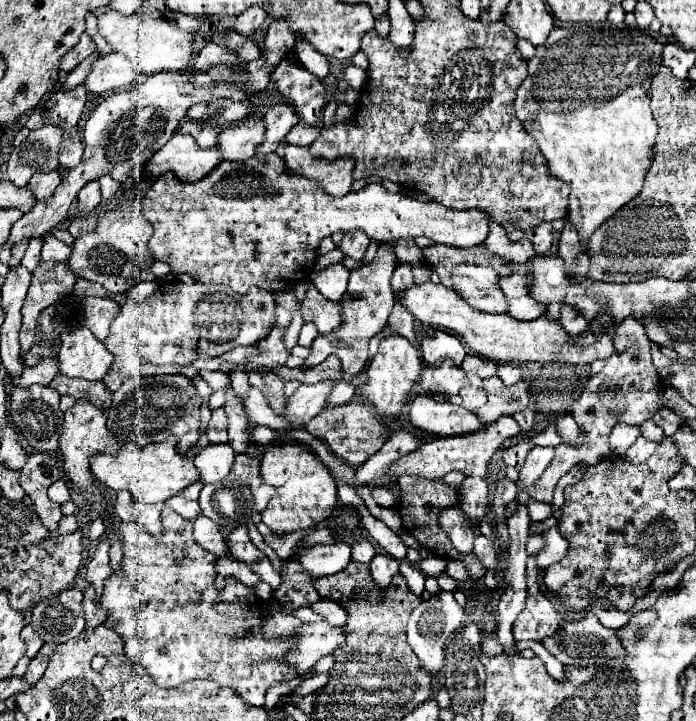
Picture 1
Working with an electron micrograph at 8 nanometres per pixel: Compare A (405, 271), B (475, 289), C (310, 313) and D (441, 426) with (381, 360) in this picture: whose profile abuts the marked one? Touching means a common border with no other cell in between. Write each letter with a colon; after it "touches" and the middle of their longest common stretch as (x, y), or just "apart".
A: apart
B: apart
C: apart
D: touches (407, 401)

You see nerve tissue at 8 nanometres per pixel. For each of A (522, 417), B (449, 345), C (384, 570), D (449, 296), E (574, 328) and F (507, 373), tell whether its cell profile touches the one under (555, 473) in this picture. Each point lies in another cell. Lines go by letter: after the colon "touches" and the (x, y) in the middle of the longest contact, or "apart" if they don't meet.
A: apart
B: apart
C: apart
D: touches (613, 347)
E: apart
F: apart

